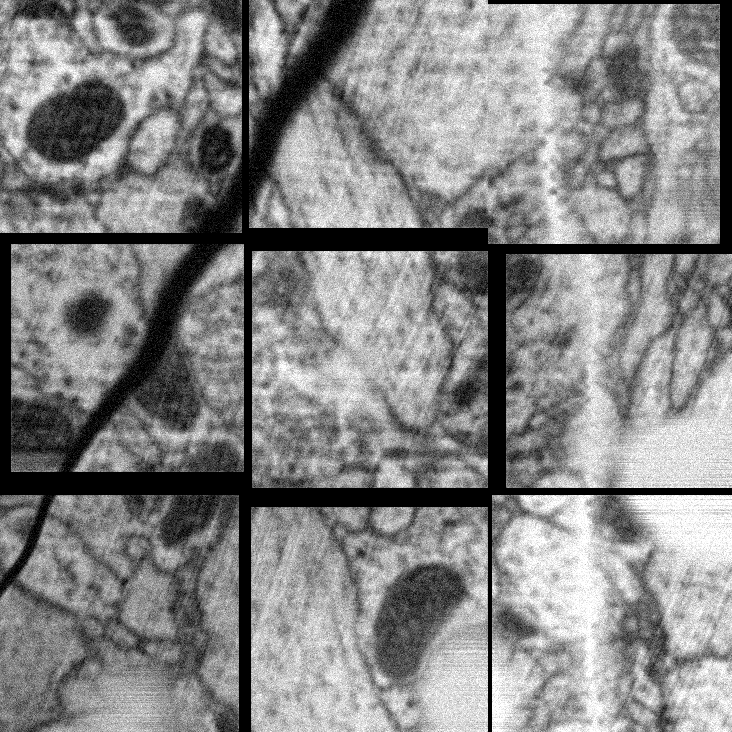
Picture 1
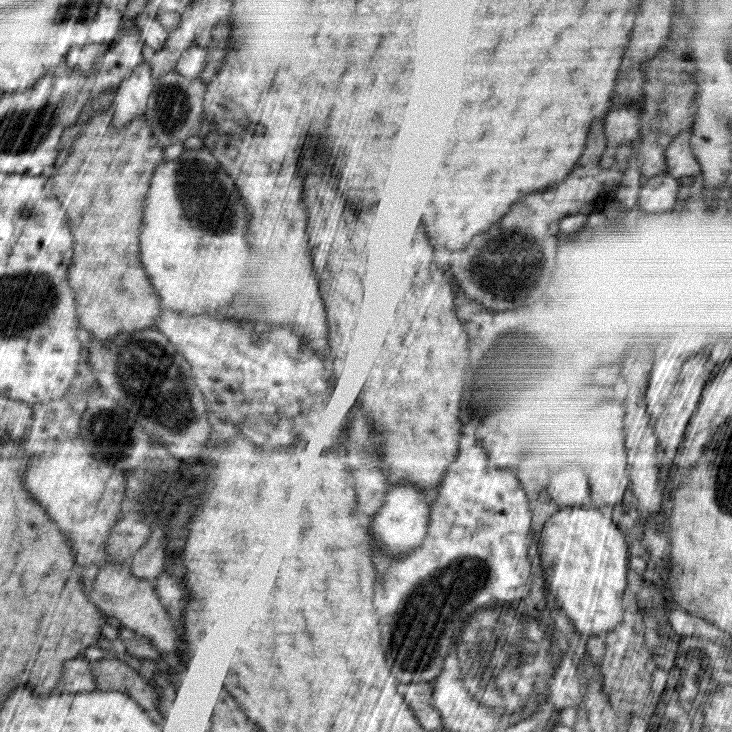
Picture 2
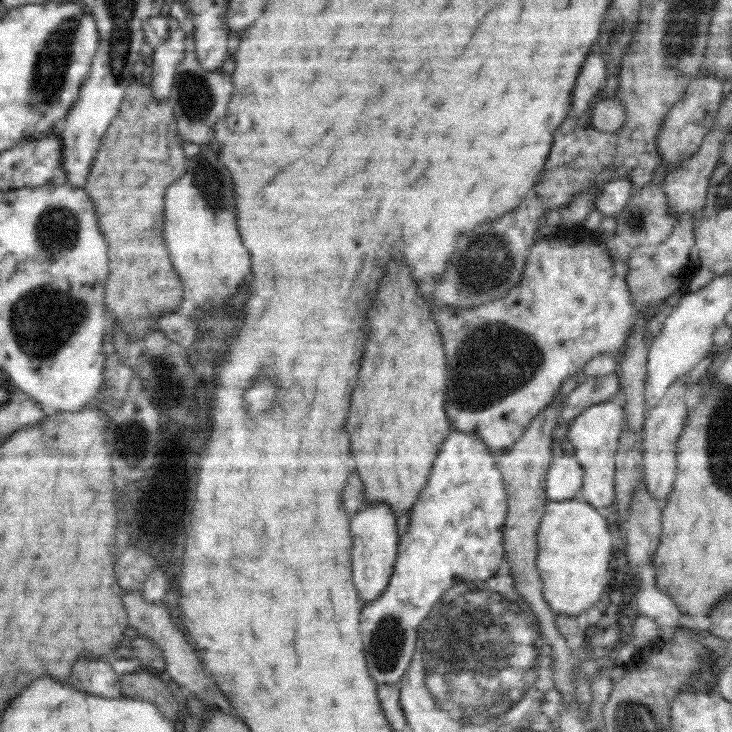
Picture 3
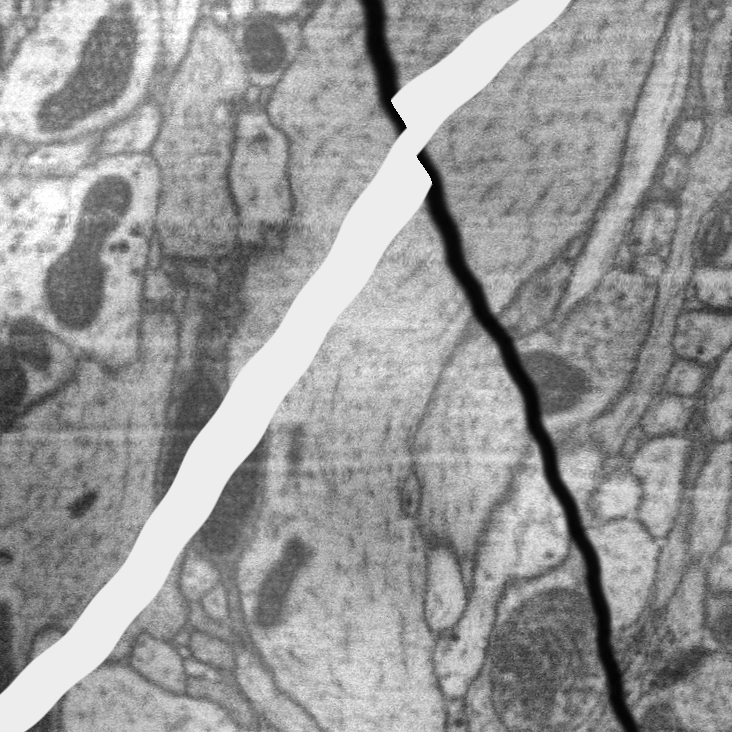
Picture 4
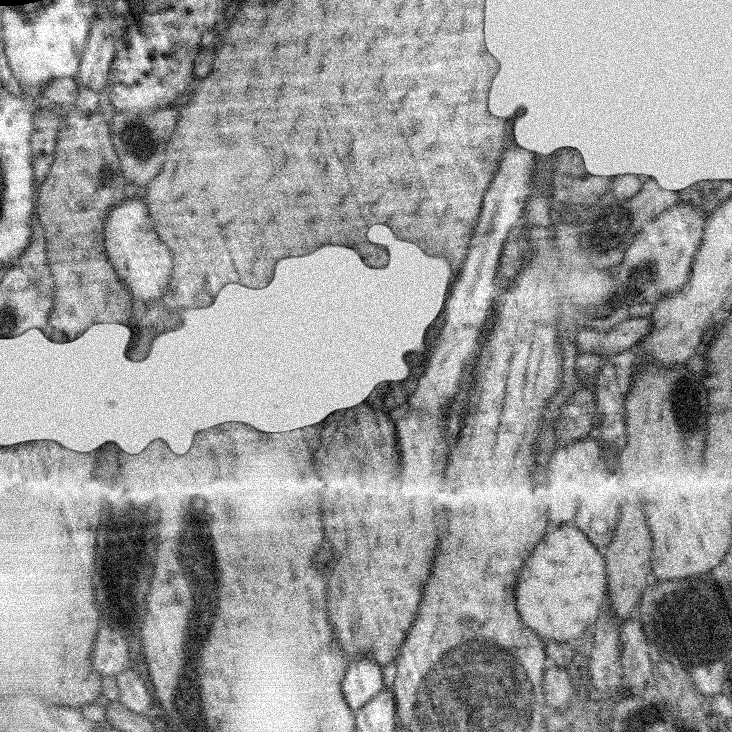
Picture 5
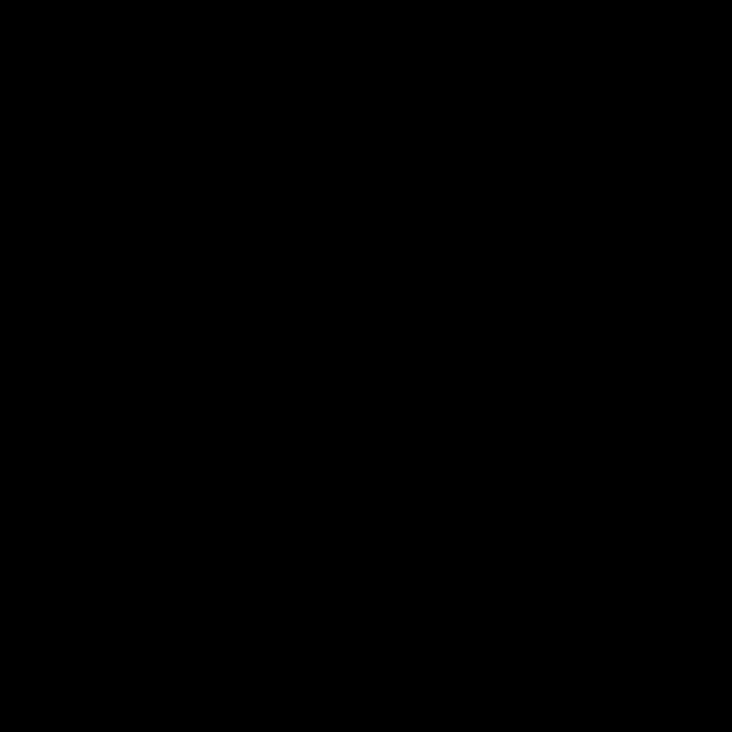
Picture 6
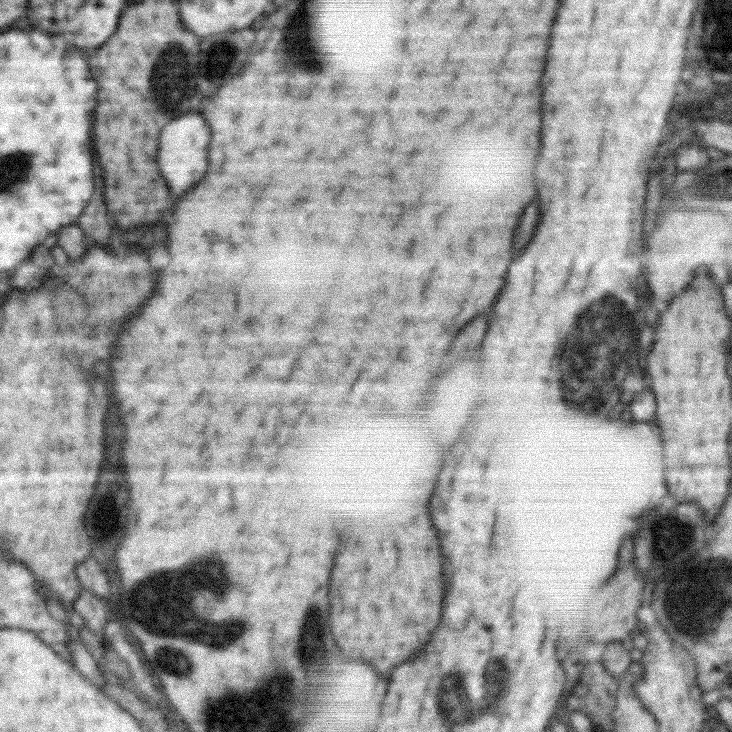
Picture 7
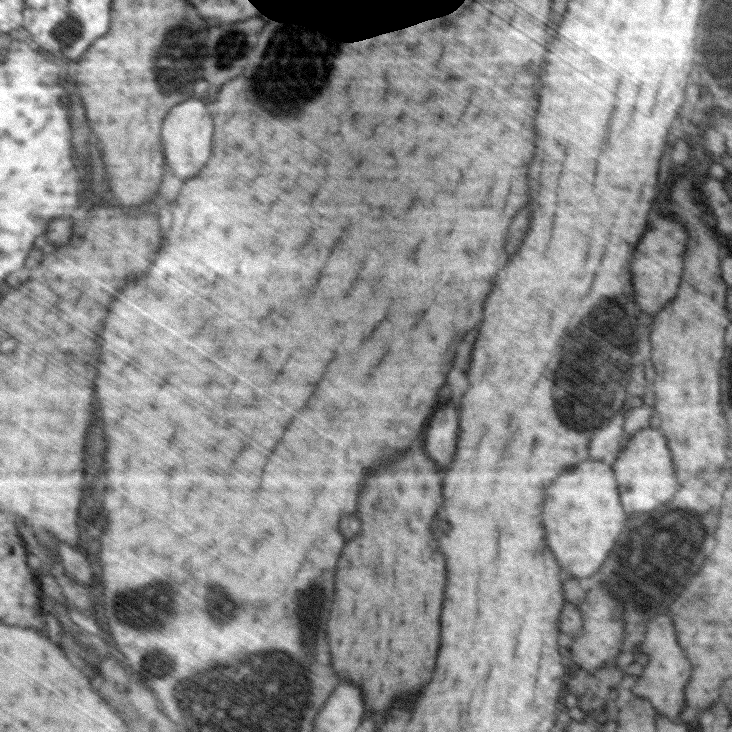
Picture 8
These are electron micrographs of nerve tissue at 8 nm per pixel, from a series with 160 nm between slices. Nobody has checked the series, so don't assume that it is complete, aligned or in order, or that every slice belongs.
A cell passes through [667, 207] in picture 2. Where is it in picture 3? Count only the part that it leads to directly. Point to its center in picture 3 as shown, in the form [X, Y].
[616, 196]

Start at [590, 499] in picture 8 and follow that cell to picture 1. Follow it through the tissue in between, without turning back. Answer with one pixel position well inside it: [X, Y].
[549, 598]

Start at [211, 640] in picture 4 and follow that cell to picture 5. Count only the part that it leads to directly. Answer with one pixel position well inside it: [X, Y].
[121, 719]

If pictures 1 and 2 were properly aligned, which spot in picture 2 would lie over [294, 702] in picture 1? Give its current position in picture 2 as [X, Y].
[308, 684]

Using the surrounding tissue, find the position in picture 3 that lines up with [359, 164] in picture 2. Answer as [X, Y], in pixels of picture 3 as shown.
[377, 171]

